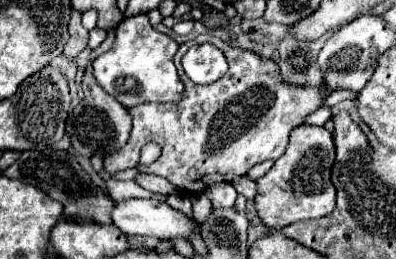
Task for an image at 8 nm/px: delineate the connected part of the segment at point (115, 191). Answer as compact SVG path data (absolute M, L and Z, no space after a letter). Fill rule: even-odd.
M110 178L108 180L108 192L114 200L130 200L130 198L158 198L158 200L164 200L162 194L154 194L150 190L144 190L140 188L136 182L122 182L122 180L114 180Z

